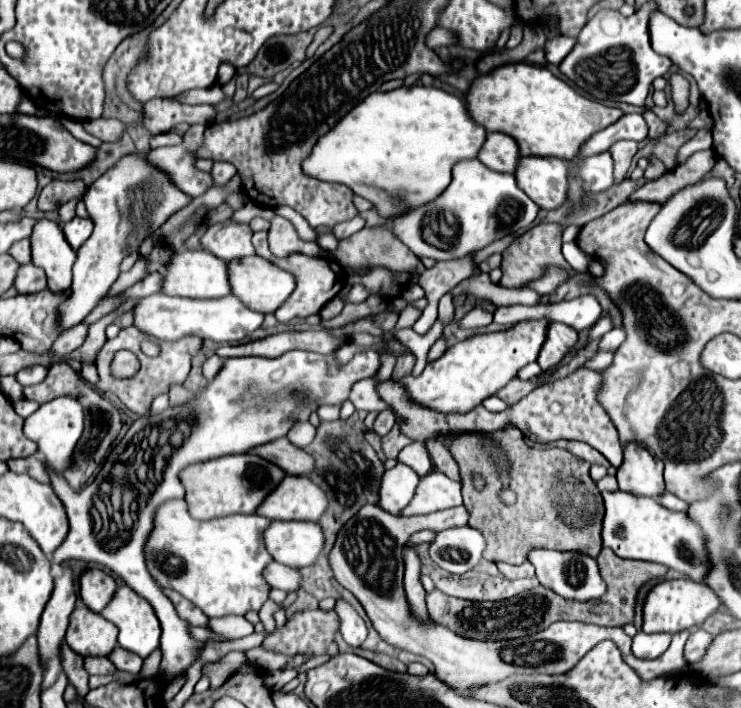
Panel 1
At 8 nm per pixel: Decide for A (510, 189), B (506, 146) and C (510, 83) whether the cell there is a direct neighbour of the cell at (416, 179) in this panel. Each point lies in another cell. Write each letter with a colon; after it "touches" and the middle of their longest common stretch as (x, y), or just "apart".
A: touches (438, 195)
B: touches (482, 145)
C: touches (472, 117)

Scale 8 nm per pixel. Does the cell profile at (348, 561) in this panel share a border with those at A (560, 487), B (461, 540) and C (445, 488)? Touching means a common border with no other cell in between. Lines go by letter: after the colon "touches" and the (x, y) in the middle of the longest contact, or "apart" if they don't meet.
A: touches (467, 513)
B: touches (451, 527)
C: touches (431, 512)

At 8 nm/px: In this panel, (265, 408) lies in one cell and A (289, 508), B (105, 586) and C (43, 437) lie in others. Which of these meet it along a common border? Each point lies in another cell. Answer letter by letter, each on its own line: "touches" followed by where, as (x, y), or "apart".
A: apart
B: touches (106, 570)
C: touches (54, 470)

